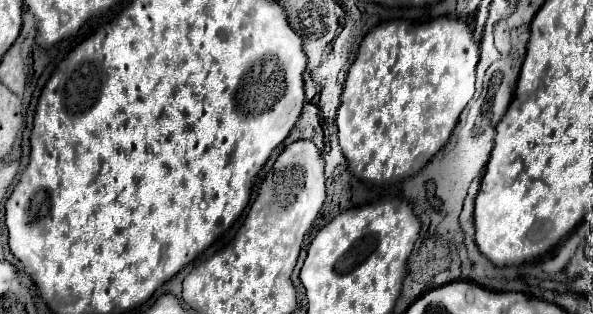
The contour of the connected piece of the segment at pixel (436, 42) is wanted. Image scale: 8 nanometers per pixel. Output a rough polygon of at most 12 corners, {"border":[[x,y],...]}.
{"border":[[456,18],[372,28],[336,126],[358,180],[418,174],[474,96]]}

